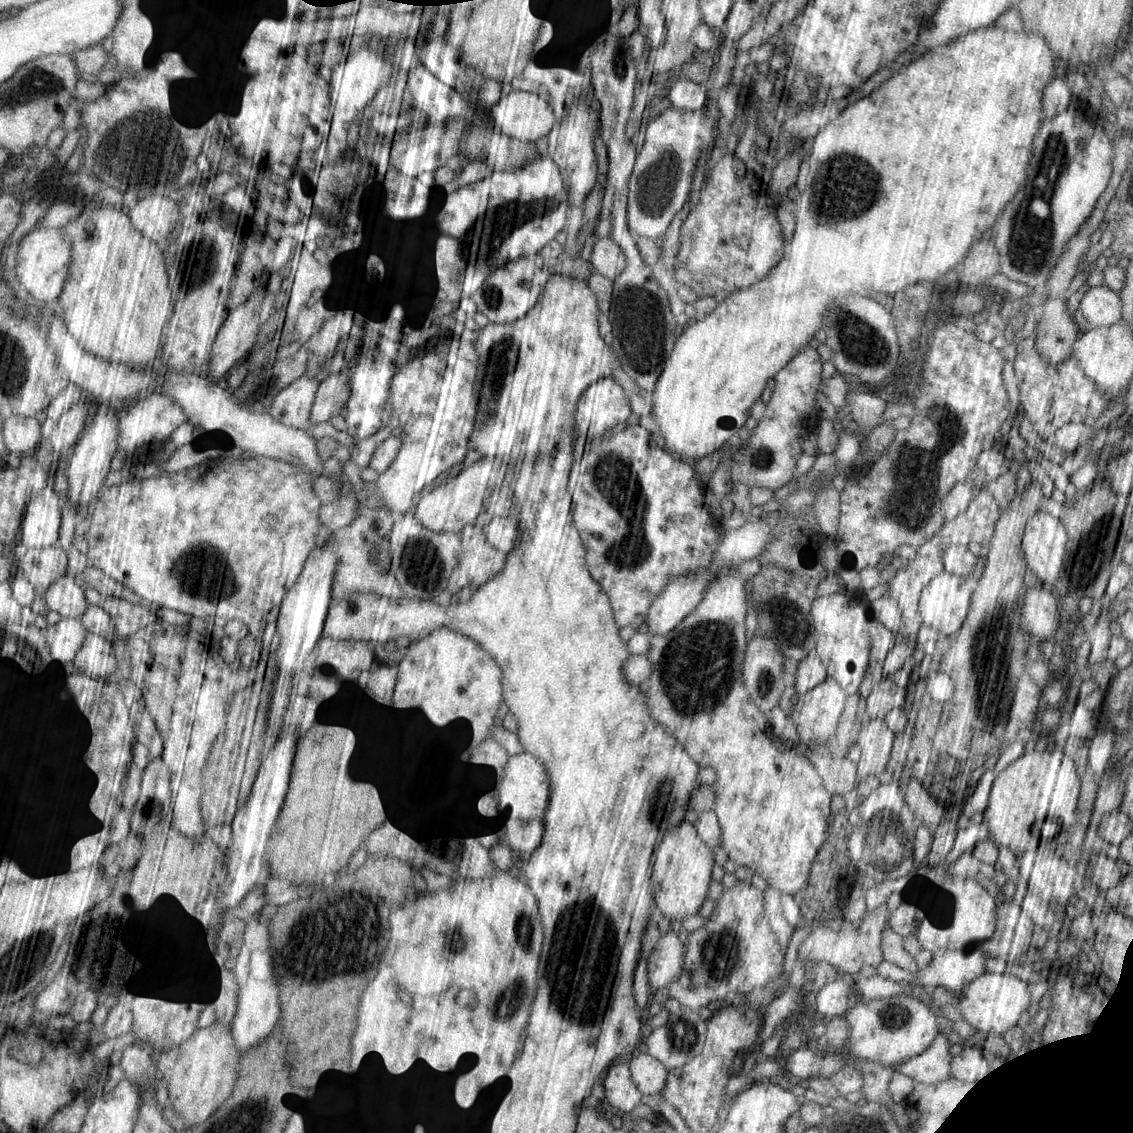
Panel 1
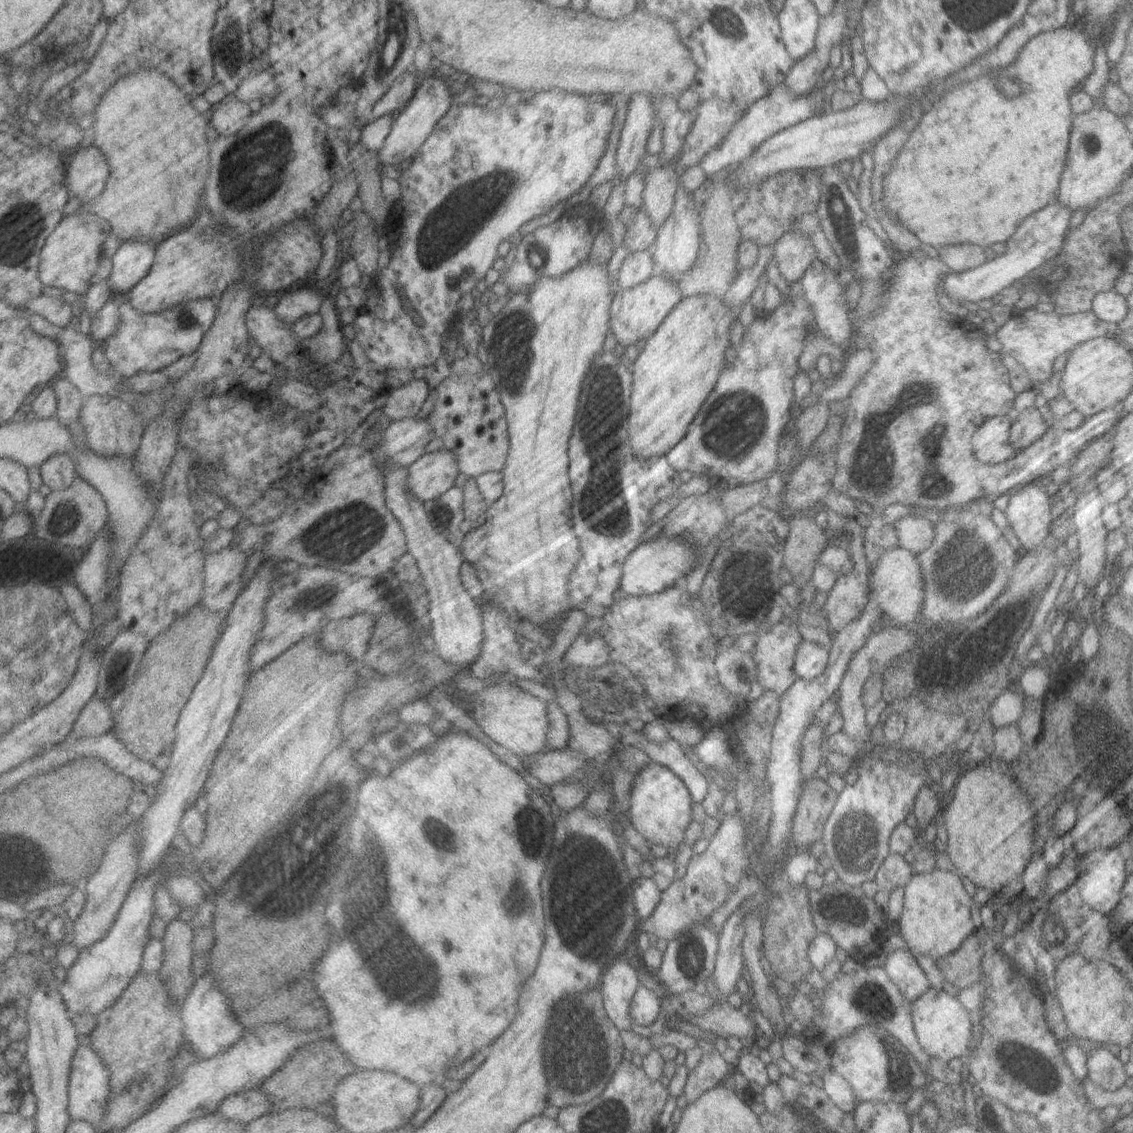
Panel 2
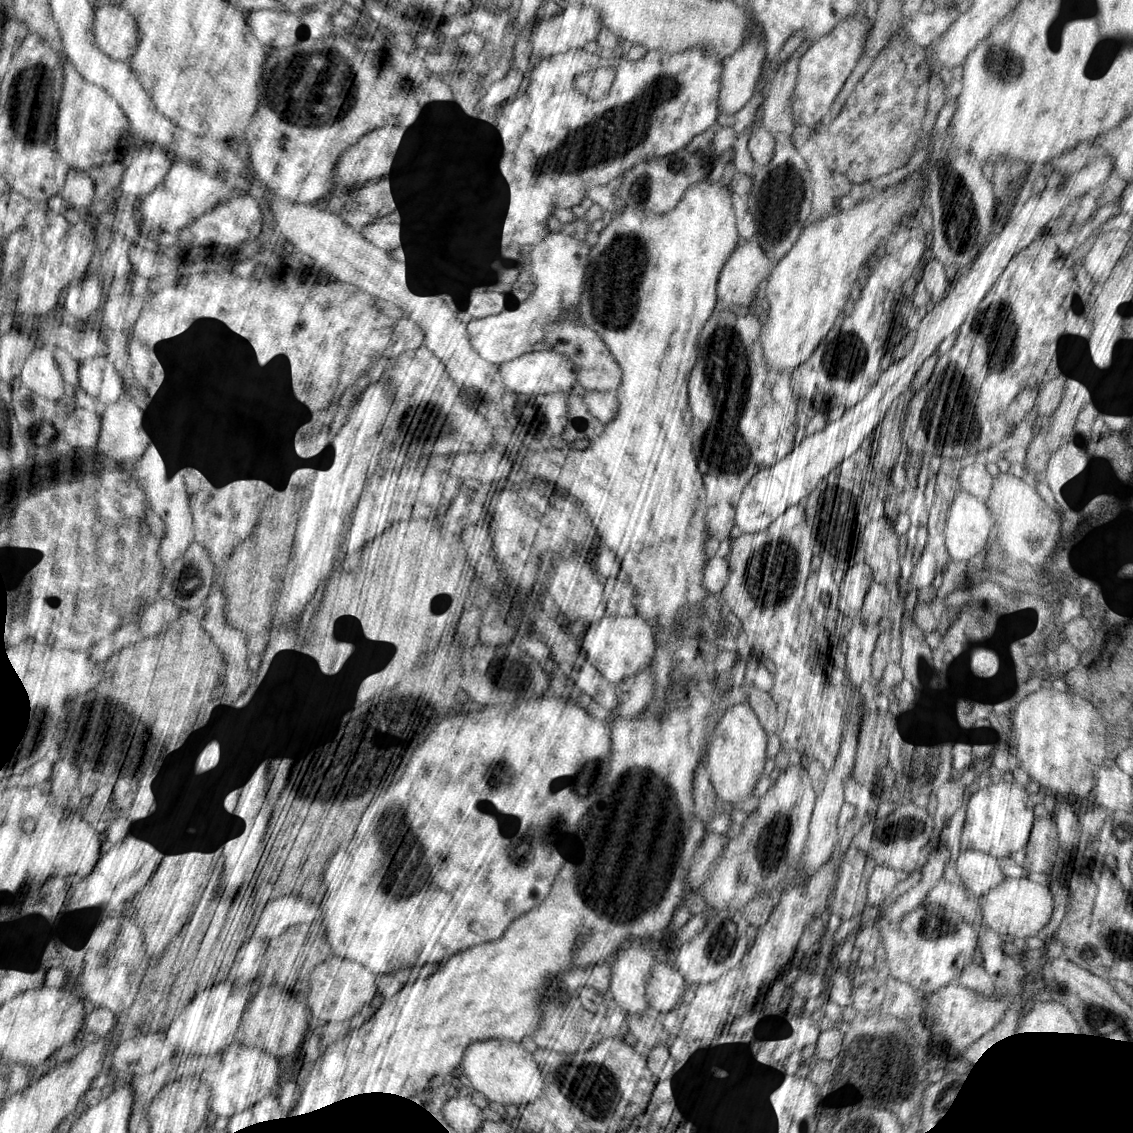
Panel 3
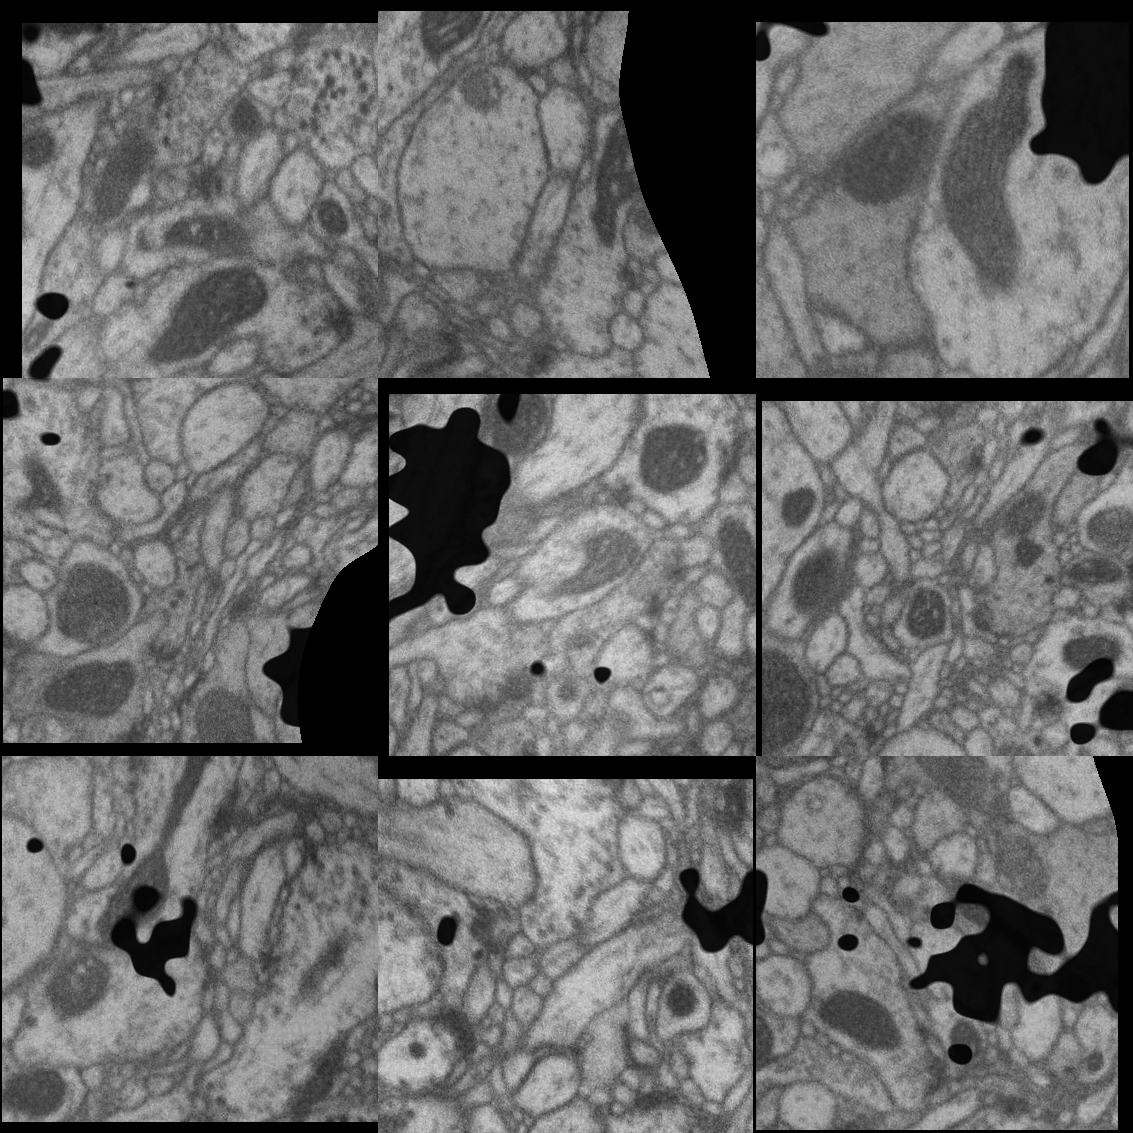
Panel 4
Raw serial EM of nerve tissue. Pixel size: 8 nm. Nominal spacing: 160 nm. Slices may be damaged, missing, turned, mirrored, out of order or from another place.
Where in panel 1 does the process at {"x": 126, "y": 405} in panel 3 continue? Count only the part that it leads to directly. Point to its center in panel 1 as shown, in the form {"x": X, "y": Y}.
{"x": 97, "y": 657}

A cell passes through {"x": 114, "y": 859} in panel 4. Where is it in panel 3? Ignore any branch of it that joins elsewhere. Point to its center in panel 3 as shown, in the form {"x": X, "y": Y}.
{"x": 273, "y": 29}

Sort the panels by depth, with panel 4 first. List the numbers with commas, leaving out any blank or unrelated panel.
4, 2, 3, 1

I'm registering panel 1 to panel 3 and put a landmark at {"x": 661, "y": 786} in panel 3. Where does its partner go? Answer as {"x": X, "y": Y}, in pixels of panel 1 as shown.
{"x": 595, "y": 908}

